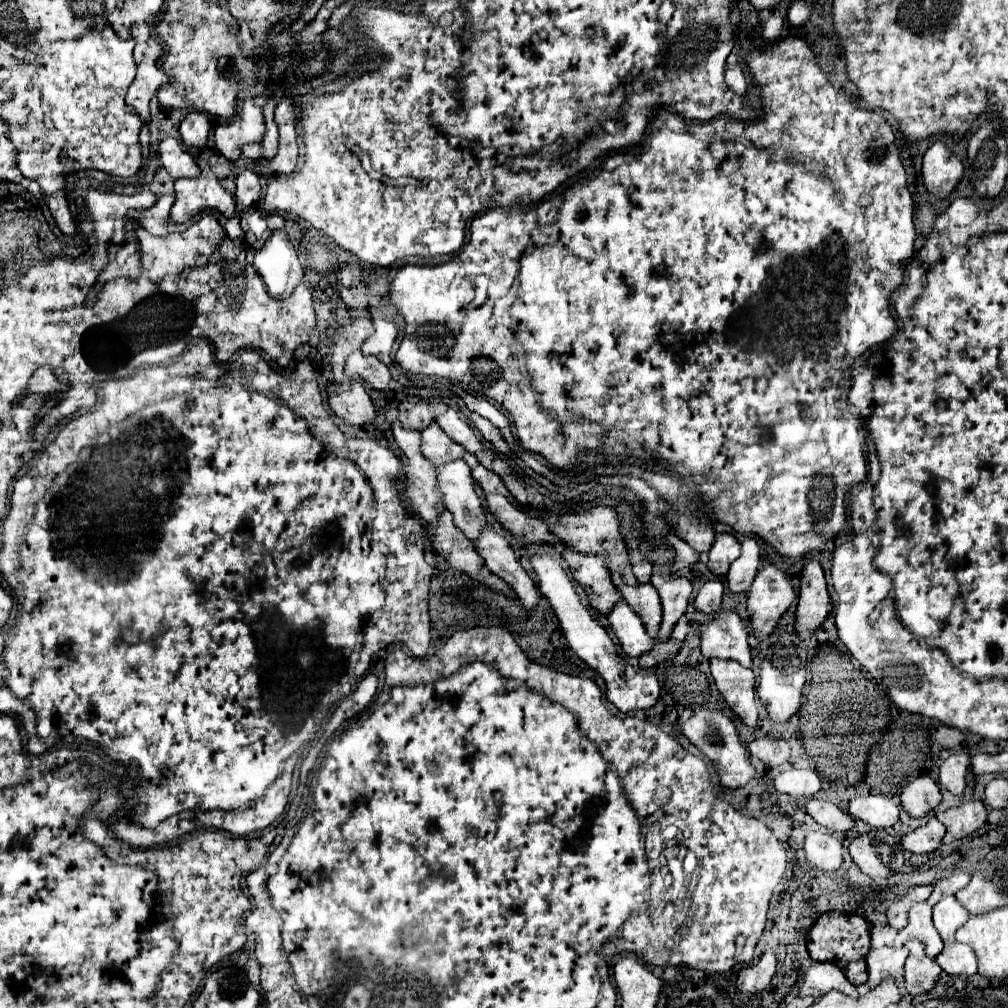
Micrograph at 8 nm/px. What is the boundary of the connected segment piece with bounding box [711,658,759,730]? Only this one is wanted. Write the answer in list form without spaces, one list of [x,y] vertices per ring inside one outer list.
[[[713,658],[711,676],[731,710],[753,730],[757,726],[759,712],[755,702],[755,676],[751,668],[743,668],[733,660]]]

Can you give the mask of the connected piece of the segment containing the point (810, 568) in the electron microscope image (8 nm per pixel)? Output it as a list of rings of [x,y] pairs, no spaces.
[[[811,558],[801,570],[801,588],[797,602],[797,634],[805,640],[813,630],[821,626],[821,622],[831,612],[831,600],[827,594],[825,574],[821,562]]]

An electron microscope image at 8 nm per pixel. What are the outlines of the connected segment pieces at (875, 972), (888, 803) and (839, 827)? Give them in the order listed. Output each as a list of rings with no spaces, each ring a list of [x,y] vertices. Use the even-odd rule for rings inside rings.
[[[885,948],[885,950],[869,950],[867,954],[867,970],[869,970],[869,988],[875,988],[883,978],[903,976],[903,964],[907,960],[909,950],[901,948]]]
[[[859,796],[849,802],[849,814],[873,828],[891,828],[899,820],[899,806],[887,796]]]
[[[807,798],[805,802],[807,814],[819,822],[821,826],[835,830],[835,832],[847,832],[853,826],[853,818],[849,814],[845,814],[843,810],[839,810],[835,804],[819,800],[819,798]]]

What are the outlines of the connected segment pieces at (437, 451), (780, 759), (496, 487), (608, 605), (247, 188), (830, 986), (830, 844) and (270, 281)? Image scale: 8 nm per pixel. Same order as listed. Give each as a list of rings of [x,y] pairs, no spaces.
[[[435,422],[429,428],[421,430],[421,452],[425,458],[433,462],[447,462],[453,458],[463,458],[469,468],[477,466],[477,458],[465,452],[465,448],[461,448],[449,436],[445,436],[445,432],[441,432],[441,428]]]
[[[757,736],[757,738],[749,740],[747,750],[751,756],[757,756],[767,766],[783,764],[791,754],[789,744],[783,738],[769,738],[769,736]]]
[[[481,464],[471,470],[471,476],[473,476],[473,480],[483,488],[483,492],[499,492],[499,494],[507,496],[507,488],[505,488],[505,484],[501,482],[501,478],[499,478],[495,472],[483,468]]]
[[[557,542],[555,546],[557,546],[557,550],[565,552],[565,560],[569,564],[569,570],[571,570],[573,578],[587,592],[589,604],[595,610],[599,610],[603,616],[607,616],[607,612],[615,606],[615,602],[621,600],[621,594],[611,584],[611,576],[609,576],[609,568],[605,564],[605,558],[597,556],[597,554],[575,552],[573,548],[569,548],[563,542]]]
[[[243,170],[237,176],[237,210],[245,212],[247,208],[251,208],[261,196],[261,186],[259,186],[259,178],[251,172],[251,170]]]
[[[813,962],[805,974],[805,982],[801,986],[801,996],[821,998],[829,990],[839,990],[847,996],[857,996],[857,988],[845,978],[839,966],[833,962]]]
[[[825,828],[815,830],[815,832],[809,832],[805,836],[803,848],[805,848],[807,860],[813,866],[821,868],[821,870],[833,872],[843,862],[843,858],[841,858],[841,852],[843,852],[841,838],[837,838],[833,832],[829,832]]]
[[[275,230],[261,250],[255,250],[253,266],[273,298],[287,298],[303,280],[297,250],[283,230]]]

